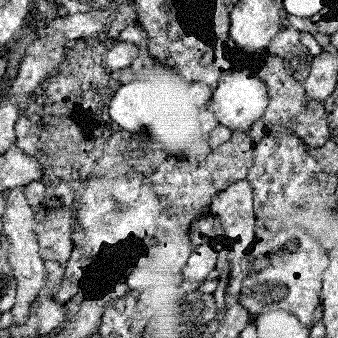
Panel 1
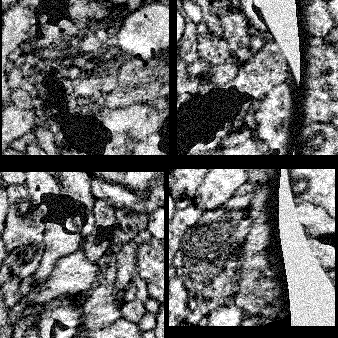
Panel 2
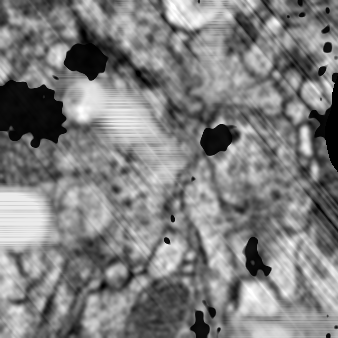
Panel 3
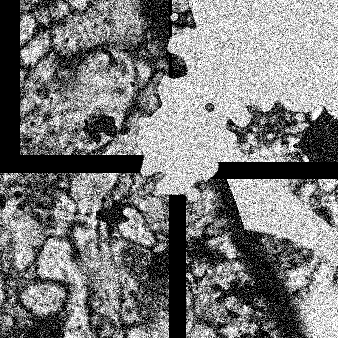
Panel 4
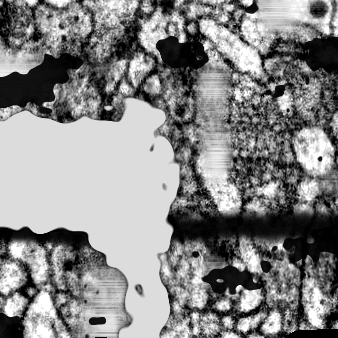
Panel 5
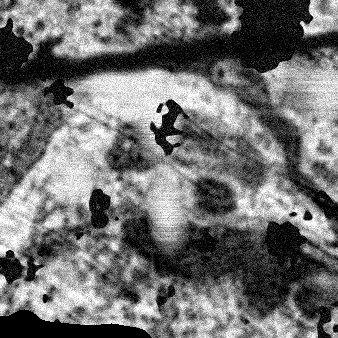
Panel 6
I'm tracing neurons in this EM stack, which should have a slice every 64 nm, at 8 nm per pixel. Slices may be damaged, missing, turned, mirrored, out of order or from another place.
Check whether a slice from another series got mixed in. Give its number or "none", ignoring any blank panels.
6

